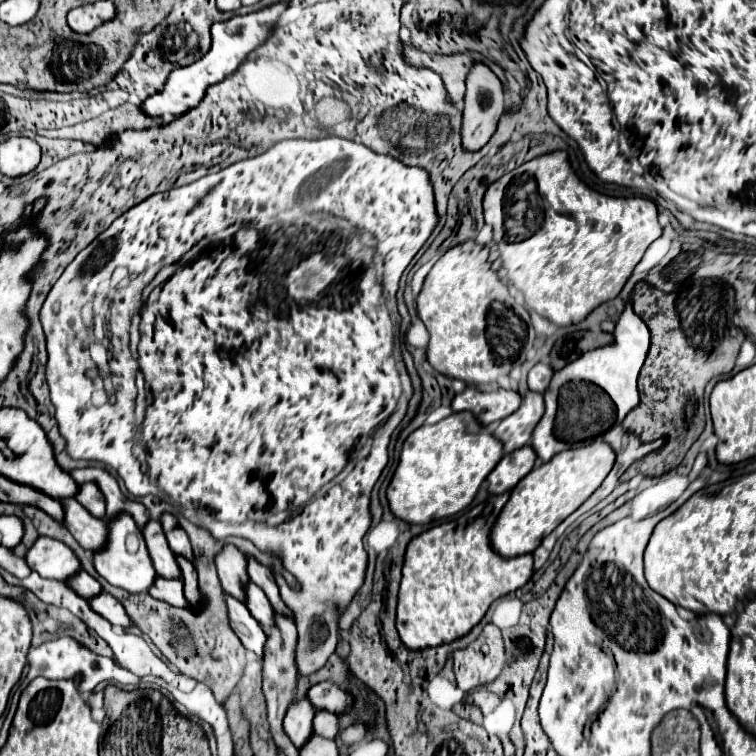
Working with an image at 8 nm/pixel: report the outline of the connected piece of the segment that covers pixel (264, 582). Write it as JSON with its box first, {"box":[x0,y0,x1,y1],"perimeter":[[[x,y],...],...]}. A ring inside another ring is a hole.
{"box":[244,555,292,617],"perimeter":[[[244,555],[244,557],[246,557],[246,563],[248,563],[248,577],[250,577],[250,581],[254,581],[254,583],[266,593],[268,601],[272,601],[272,607],[274,607],[278,613],[292,617],[290,609],[284,605],[284,601],[282,601],[282,597],[280,597],[280,593],[278,593],[278,587],[276,587],[276,581],[274,581],[270,569],[264,567],[262,563],[258,563],[252,555]]]}

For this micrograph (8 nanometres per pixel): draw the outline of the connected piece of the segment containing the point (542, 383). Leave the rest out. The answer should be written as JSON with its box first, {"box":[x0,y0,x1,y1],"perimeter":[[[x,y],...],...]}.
{"box":[528,363,552,393],"perimeter":[[[538,363],[528,373],[528,389],[542,393],[548,387],[548,381],[552,379],[552,367],[548,363]]]}

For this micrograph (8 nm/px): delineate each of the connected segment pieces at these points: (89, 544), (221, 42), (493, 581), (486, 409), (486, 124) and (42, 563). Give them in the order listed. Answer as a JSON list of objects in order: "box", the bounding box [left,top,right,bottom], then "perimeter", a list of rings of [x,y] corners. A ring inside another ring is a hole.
[{"box":[60,499,108,551],"perimeter":[[[60,499],[60,503],[64,505],[62,525],[76,537],[76,541],[88,551],[102,549],[108,535],[104,519],[90,515],[76,499]]]},{"box":[140,3,286,117],"perimeter":[[[276,3],[272,7],[266,7],[262,11],[250,13],[250,15],[238,15],[232,17],[228,21],[222,23],[214,23],[212,25],[212,49],[196,63],[182,67],[182,69],[174,69],[164,85],[164,89],[152,97],[148,97],[140,109],[144,109],[144,113],[148,113],[150,117],[162,117],[166,113],[180,117],[186,111],[194,109],[202,97],[206,87],[220,83],[222,79],[226,79],[230,73],[234,73],[238,69],[238,65],[244,61],[244,57],[254,51],[258,45],[262,45],[268,37],[268,27],[278,19],[278,15],[286,9],[286,3]]]},{"box":[396,493,532,651],"perimeter":[[[508,493],[504,495],[492,495],[484,505],[476,505],[474,509],[466,511],[456,521],[440,523],[418,537],[414,537],[406,547],[406,557],[402,565],[402,581],[398,589],[398,605],[396,605],[396,629],[400,635],[400,641],[404,647],[416,651],[426,647],[438,647],[444,643],[452,643],[470,629],[480,623],[484,613],[488,611],[490,603],[498,597],[504,597],[516,589],[520,589],[528,579],[532,577],[532,555],[520,555],[520,557],[500,557],[490,547],[490,529],[508,501]]]},{"box":[452,387,520,427],"perimeter":[[[466,387],[452,401],[452,411],[456,413],[470,411],[484,427],[494,421],[502,421],[518,407],[520,407],[520,395],[510,389],[478,391],[474,387]]]},{"box":[462,63,504,151],"perimeter":[[[476,63],[466,79],[466,97],[462,109],[462,145],[464,151],[480,151],[496,131],[500,117],[504,115],[504,89],[500,79],[482,63]]]},{"box":[24,537,80,581],"perimeter":[[[38,537],[24,559],[32,571],[56,581],[66,581],[80,571],[78,557],[64,543],[48,537]]]}]

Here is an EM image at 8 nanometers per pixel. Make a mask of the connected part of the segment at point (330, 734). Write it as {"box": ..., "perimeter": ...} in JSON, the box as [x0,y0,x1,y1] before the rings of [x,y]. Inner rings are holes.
{"box":[312,711,338,739],"perimeter":[[[316,711],[312,727],[314,727],[314,733],[318,733],[322,737],[328,737],[328,739],[334,739],[336,733],[338,733],[338,719],[336,719],[334,713]]]}

